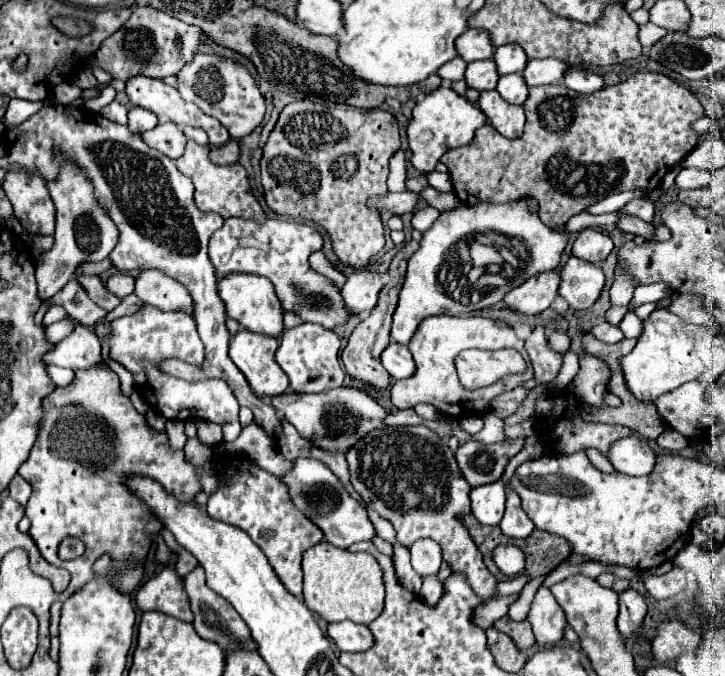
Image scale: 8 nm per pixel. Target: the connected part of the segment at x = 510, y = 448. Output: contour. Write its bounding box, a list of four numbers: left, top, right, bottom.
[455,440,523,486]

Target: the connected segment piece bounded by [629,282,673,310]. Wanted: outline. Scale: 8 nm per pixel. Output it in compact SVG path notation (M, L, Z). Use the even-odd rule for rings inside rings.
M653 282L653 284L641 284L635 294L633 294L633 300L629 304L629 310L637 304L643 304L643 302L659 302L661 298L665 296L671 296L671 286L667 282Z

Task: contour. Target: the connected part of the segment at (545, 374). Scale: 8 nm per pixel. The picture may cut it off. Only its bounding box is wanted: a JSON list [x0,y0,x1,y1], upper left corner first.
[525,326,563,384]

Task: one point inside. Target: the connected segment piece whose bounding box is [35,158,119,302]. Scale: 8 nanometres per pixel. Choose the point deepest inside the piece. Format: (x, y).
(84, 231)

